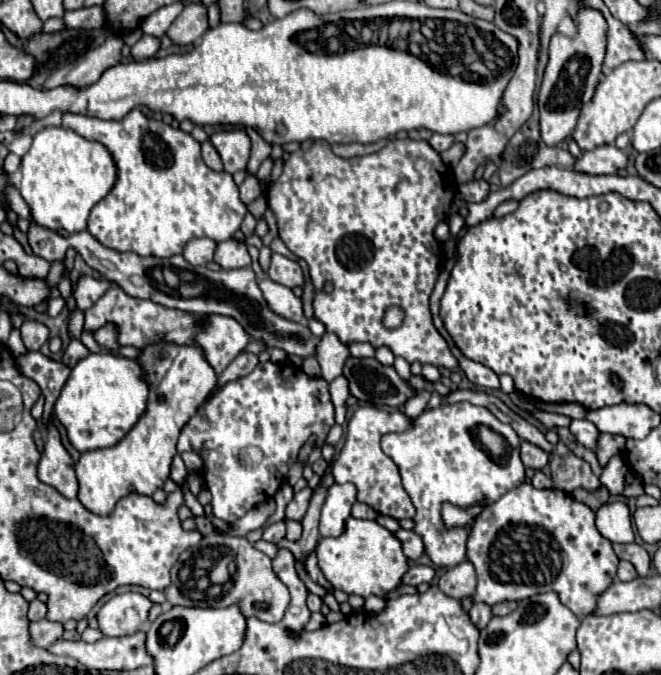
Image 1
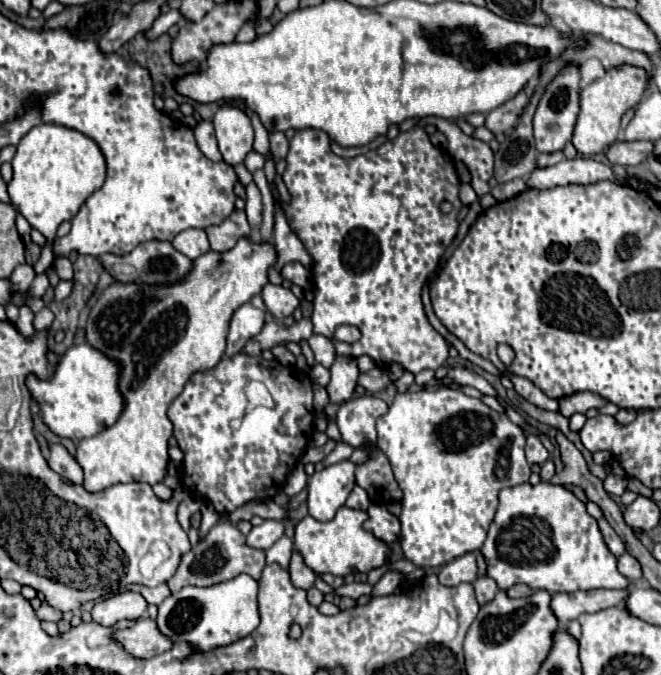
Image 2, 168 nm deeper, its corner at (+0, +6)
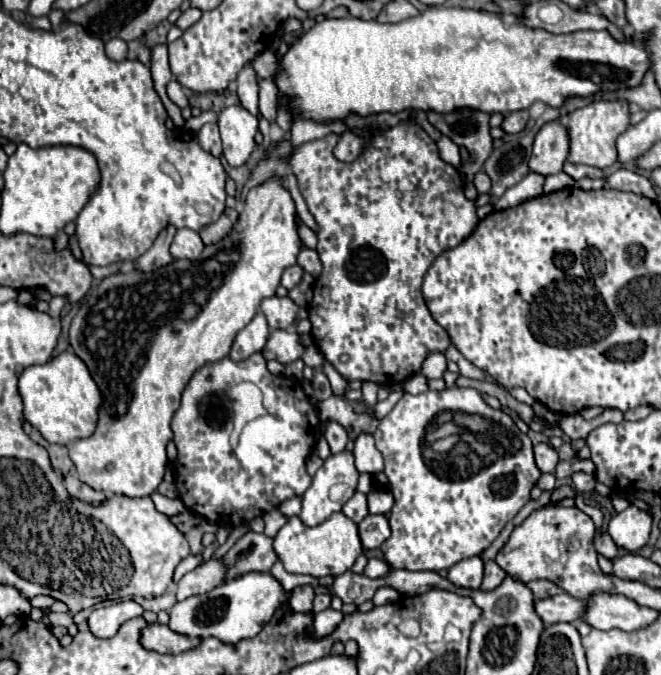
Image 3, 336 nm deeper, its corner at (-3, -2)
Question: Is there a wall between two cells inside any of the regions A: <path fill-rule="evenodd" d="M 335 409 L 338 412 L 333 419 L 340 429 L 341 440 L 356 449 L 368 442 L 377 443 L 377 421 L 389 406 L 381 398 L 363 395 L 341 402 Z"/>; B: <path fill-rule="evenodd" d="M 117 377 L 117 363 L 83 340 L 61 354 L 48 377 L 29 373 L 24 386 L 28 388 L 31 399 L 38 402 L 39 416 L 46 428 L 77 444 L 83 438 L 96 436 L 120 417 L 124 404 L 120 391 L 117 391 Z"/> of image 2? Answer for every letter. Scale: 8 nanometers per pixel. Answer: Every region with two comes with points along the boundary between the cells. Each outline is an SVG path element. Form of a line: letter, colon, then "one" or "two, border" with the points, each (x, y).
A: one
B: one

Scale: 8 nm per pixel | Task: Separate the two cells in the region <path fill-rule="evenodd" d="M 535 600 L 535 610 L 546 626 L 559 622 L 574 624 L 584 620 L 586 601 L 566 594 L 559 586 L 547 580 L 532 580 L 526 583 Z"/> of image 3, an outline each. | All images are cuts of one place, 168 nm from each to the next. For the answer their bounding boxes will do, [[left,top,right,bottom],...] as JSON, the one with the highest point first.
[[526,580,563,600],[535,591,587,627]]

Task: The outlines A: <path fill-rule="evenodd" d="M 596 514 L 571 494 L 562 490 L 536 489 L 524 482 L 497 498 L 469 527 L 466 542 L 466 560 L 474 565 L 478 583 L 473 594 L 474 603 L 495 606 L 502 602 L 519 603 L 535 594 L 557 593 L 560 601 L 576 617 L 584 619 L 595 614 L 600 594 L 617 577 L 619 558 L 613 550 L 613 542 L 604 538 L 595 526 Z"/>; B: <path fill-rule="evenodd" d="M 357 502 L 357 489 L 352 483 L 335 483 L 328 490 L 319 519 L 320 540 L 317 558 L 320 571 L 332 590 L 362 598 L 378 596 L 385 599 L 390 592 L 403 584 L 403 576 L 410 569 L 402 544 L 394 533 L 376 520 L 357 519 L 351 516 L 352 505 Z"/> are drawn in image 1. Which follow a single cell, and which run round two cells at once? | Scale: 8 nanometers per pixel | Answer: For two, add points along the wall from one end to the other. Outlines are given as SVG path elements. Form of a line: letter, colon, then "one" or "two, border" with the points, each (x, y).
A: one
B: two, border (350, 515), (345, 520), (345, 530), (339, 536), (321, 537)

